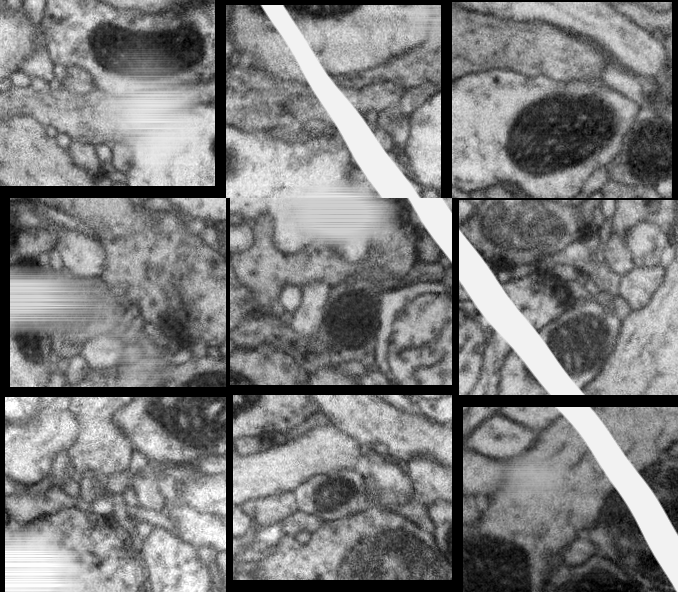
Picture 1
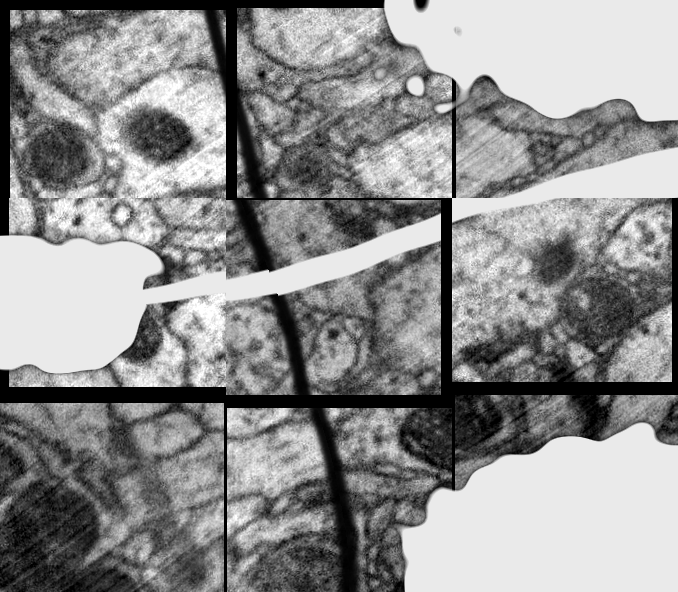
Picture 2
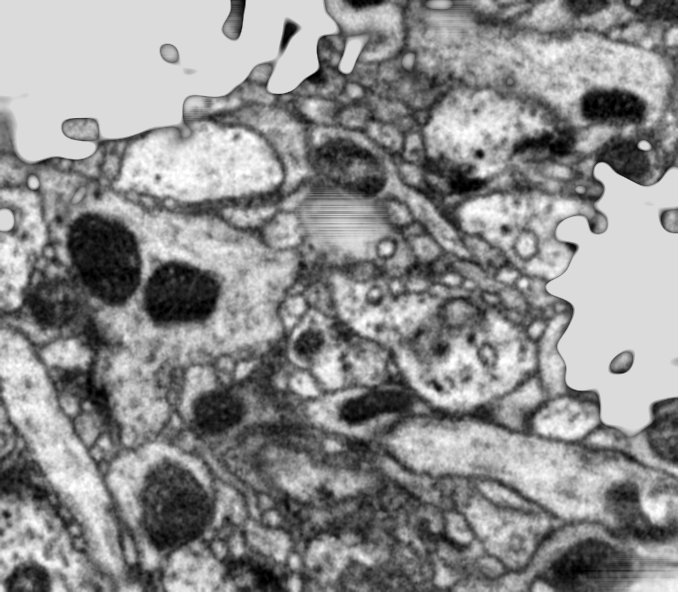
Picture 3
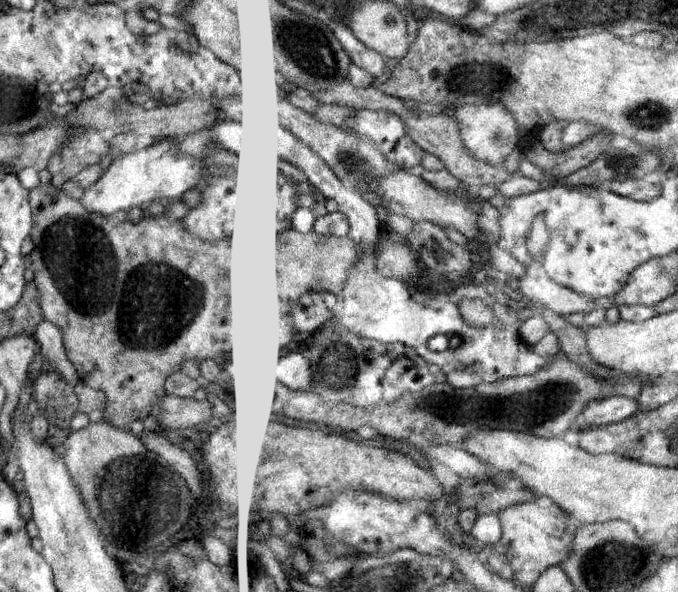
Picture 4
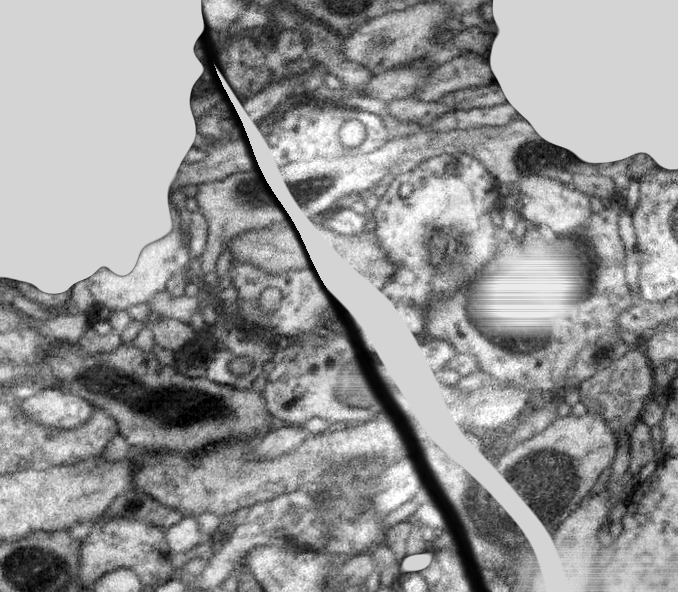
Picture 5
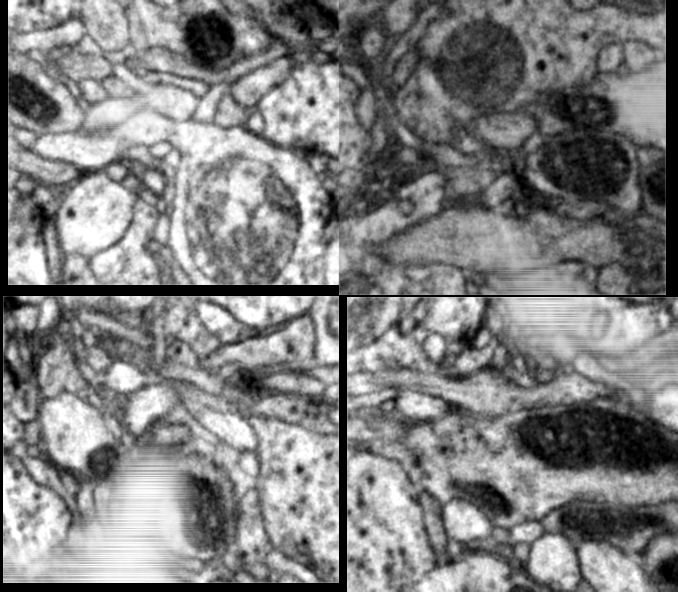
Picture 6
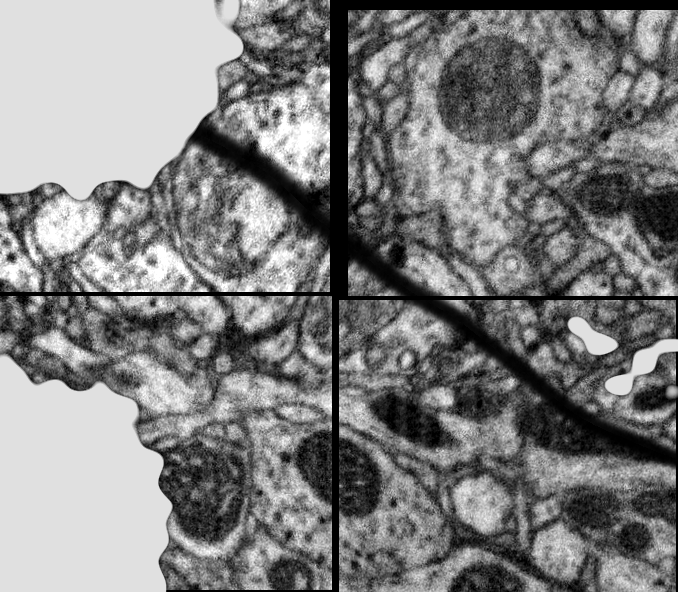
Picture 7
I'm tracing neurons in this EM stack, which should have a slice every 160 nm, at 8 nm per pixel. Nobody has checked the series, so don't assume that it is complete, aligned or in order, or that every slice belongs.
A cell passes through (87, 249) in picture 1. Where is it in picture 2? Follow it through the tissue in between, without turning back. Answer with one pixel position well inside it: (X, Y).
(639, 245)

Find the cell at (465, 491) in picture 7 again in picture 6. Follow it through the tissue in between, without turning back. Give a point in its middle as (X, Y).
(464, 522)

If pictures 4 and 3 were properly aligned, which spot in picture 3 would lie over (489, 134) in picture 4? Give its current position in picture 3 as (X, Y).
(473, 134)

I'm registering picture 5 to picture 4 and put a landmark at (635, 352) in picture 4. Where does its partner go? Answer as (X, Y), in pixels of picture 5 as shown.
(64, 355)

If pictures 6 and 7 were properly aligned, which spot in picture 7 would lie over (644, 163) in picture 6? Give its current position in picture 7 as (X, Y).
(657, 186)

